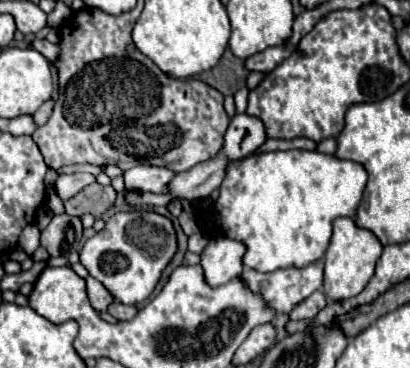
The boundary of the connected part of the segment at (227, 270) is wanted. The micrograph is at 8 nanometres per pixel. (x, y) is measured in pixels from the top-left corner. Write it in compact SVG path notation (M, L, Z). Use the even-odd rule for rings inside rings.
M213 236L201 254L207 284L221 286L237 278L243 272L243 254L245 244L227 236Z

